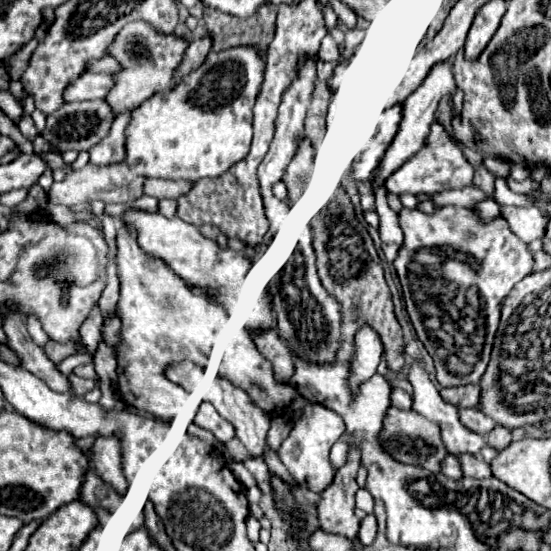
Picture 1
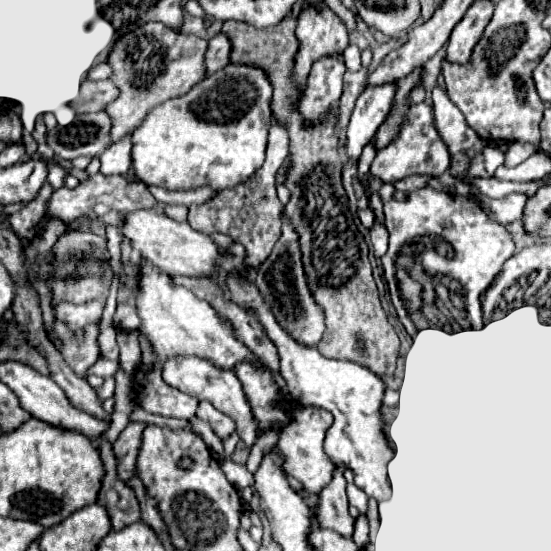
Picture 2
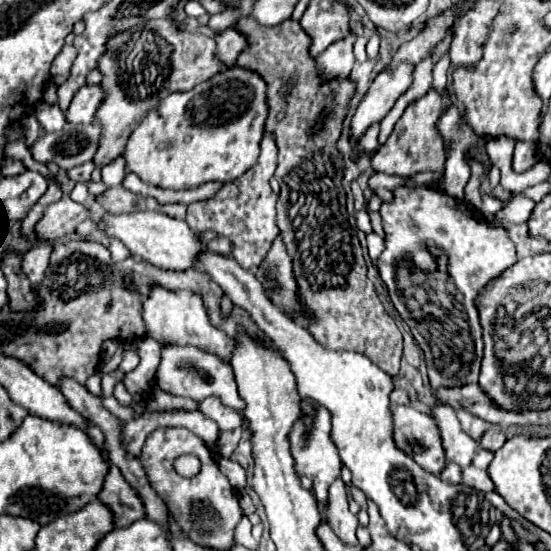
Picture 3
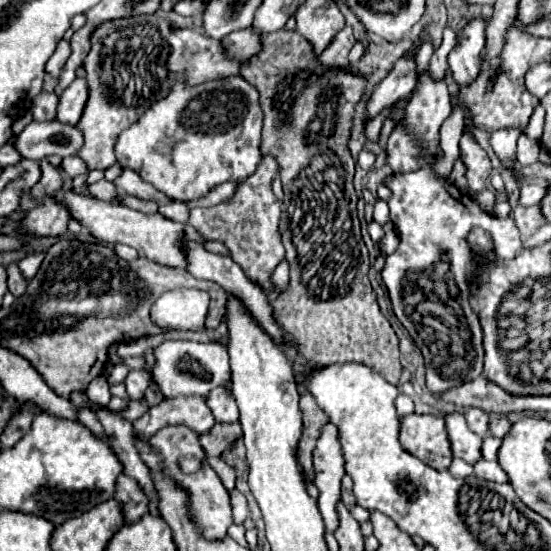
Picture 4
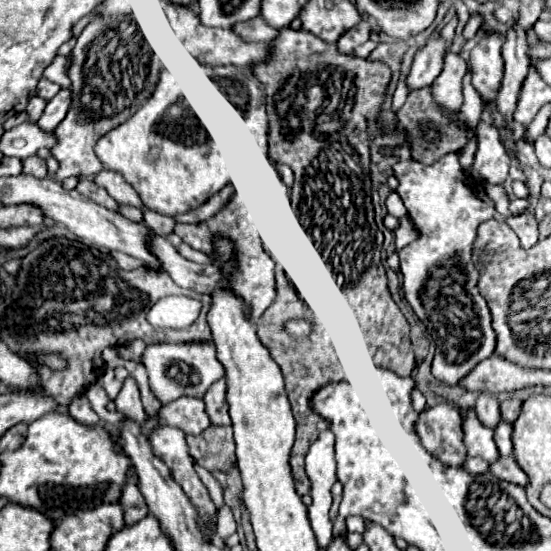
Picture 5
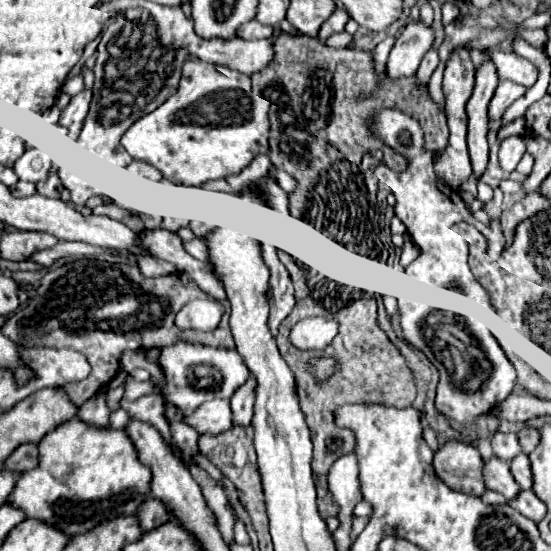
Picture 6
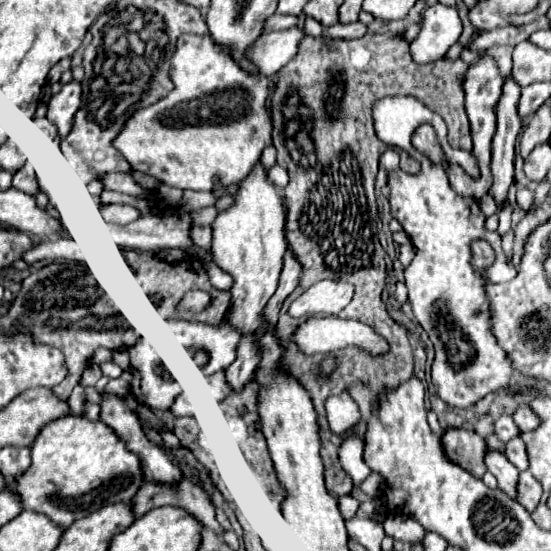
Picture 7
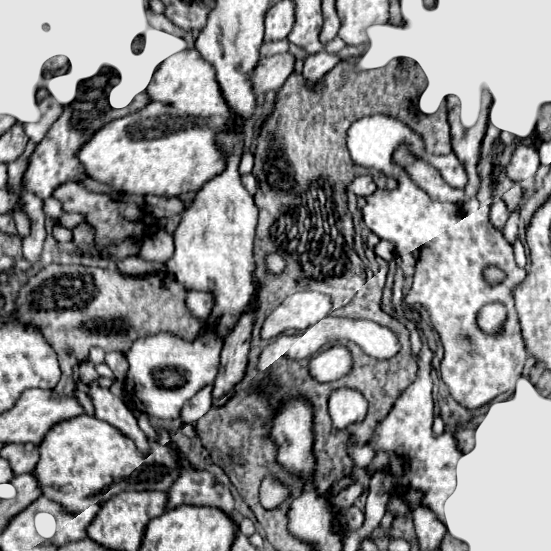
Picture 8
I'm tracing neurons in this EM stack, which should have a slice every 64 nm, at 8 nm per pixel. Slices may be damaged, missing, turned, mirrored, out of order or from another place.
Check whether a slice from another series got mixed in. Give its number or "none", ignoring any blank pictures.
none

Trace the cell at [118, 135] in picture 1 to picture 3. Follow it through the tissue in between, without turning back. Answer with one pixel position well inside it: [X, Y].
[115, 174]

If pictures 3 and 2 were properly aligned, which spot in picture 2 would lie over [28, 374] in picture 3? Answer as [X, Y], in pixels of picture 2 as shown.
[32, 375]

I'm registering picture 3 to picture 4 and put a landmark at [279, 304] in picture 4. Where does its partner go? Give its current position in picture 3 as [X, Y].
[277, 297]

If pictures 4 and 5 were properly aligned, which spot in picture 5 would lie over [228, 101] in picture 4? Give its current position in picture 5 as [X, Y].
[232, 90]

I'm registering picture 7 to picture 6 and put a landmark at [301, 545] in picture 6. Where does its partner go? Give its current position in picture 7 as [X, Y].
[309, 520]

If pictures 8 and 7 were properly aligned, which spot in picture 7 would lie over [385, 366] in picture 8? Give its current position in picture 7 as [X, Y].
[377, 372]

